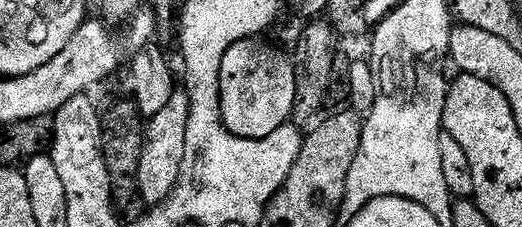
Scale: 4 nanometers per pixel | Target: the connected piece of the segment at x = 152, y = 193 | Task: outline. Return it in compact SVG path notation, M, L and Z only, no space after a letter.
M175 89L168 97L168 105L160 113L149 116L144 127L146 140L138 170L138 195L146 205L157 205L169 199L180 177L180 165L184 165L184 145L188 141L188 117L190 98L184 89Z

